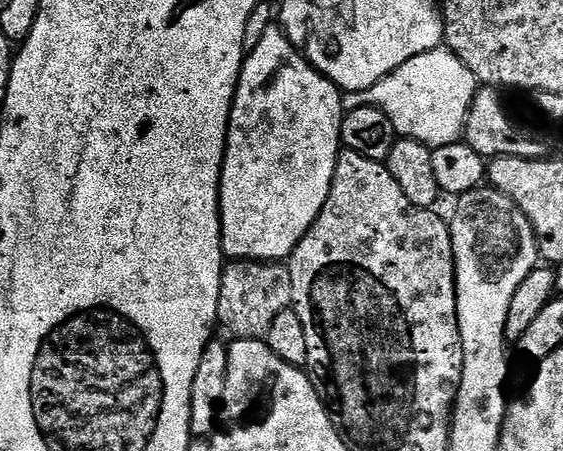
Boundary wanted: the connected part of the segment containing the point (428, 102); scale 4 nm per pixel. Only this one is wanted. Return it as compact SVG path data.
M440 46L431 52L417 54L417 58L409 58L409 62L397 66L397 70L373 88L343 92L343 110L348 112L373 104L389 114L389 122L393 122L400 137L416 140L434 150L460 143L467 111L475 101L476 91L476 78L465 62L461 62L461 58L457 58L450 48Z

